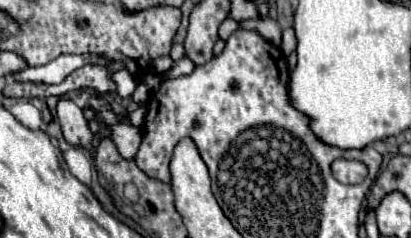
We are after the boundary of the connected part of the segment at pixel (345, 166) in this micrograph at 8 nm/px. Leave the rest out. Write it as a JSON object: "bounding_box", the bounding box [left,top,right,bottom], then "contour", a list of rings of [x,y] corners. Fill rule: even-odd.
{"bounding_box":[332,158,366,184],"contour":[[[338,158],[332,162],[332,174],[336,180],[340,180],[344,184],[358,184],[366,176],[366,166],[358,160]]]}

